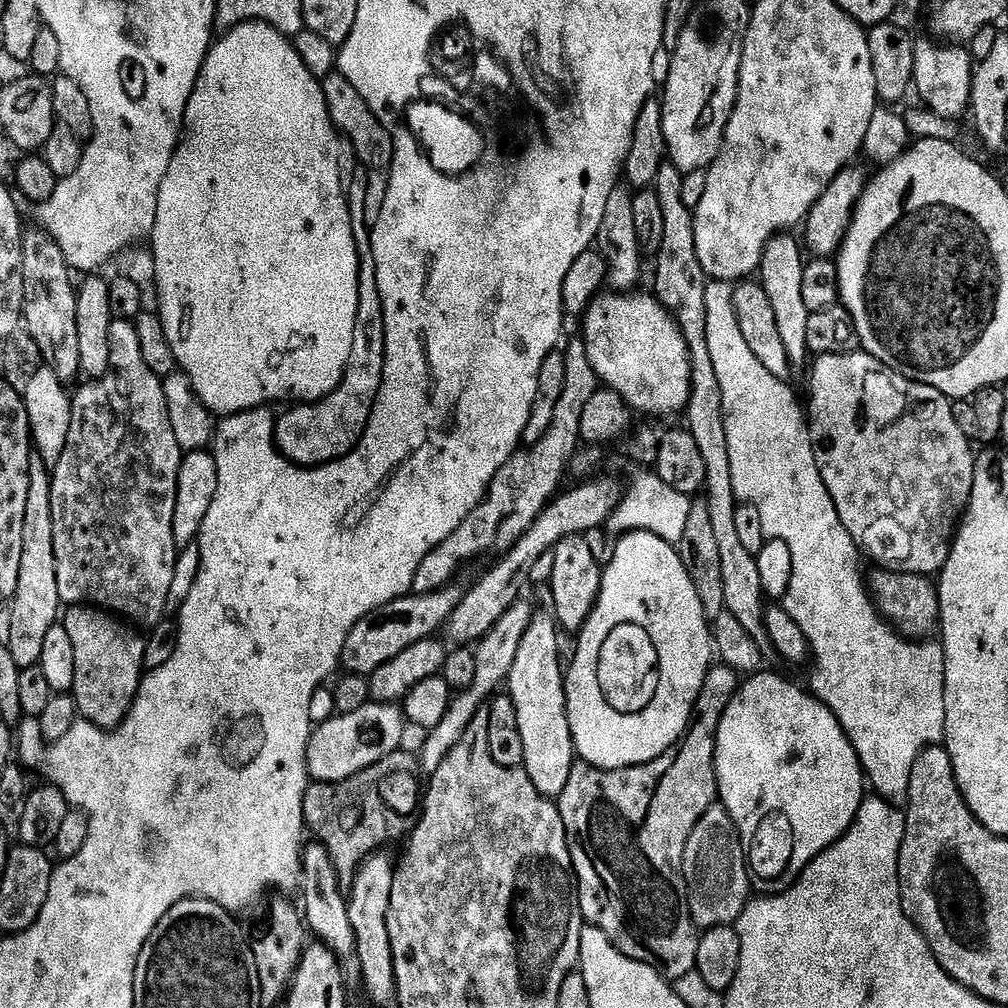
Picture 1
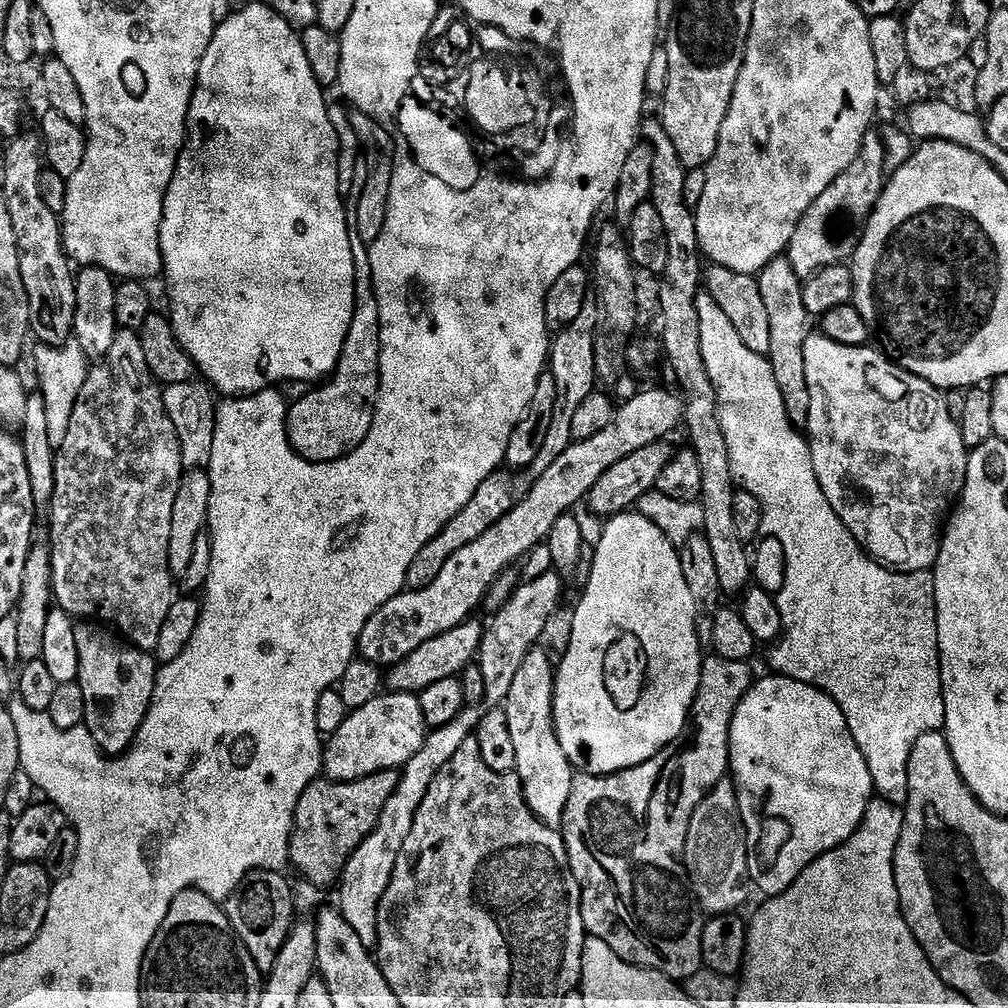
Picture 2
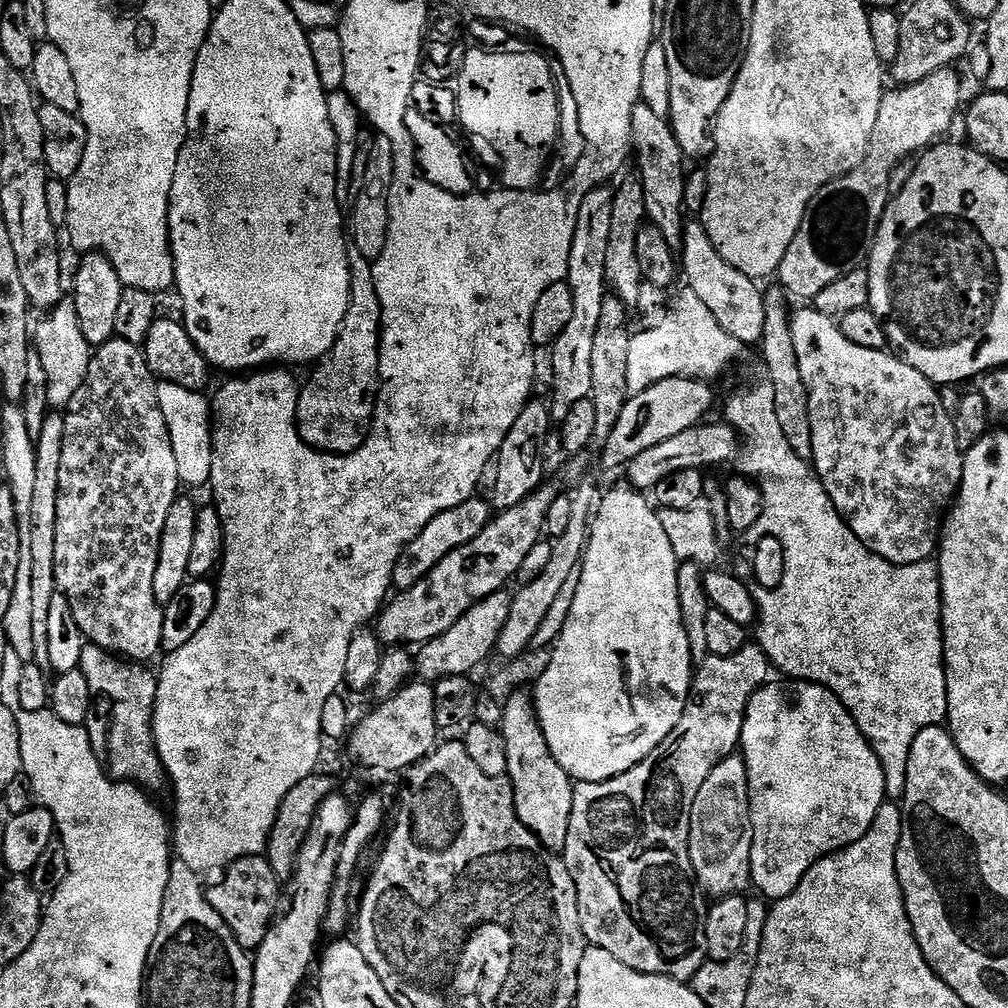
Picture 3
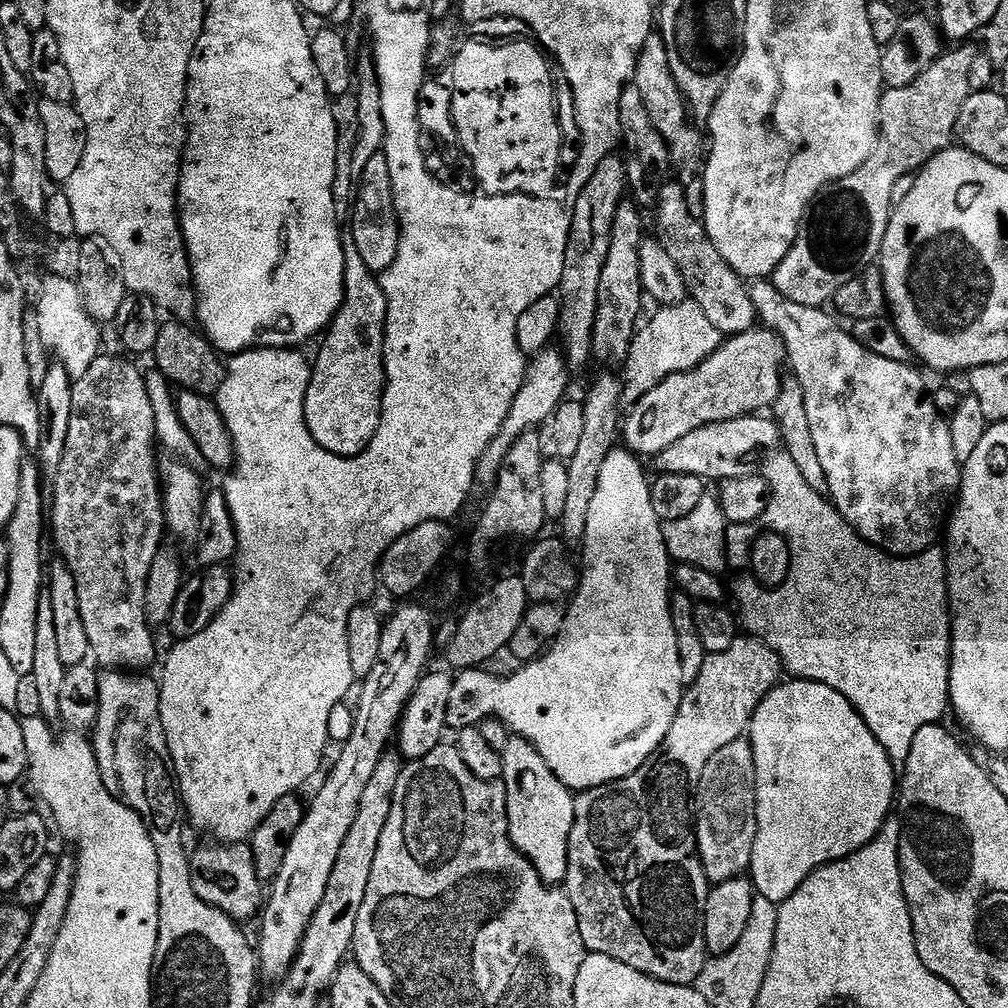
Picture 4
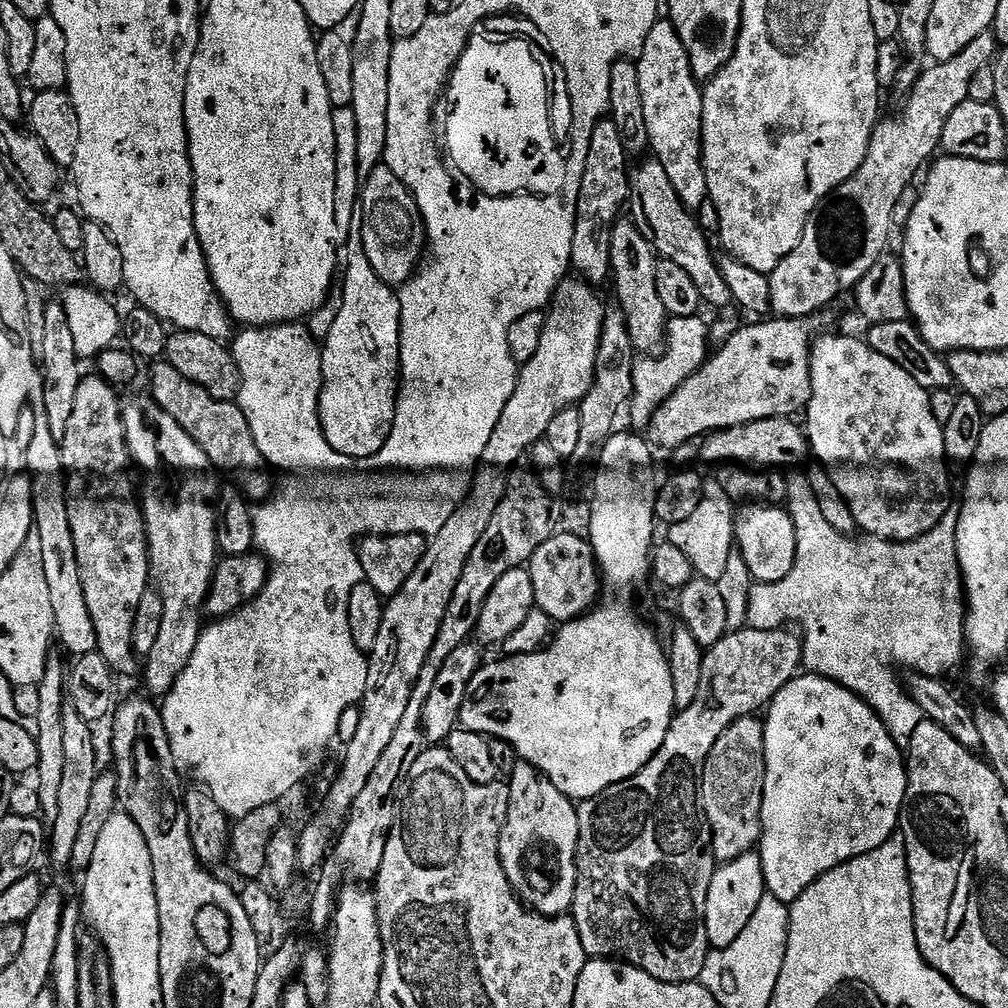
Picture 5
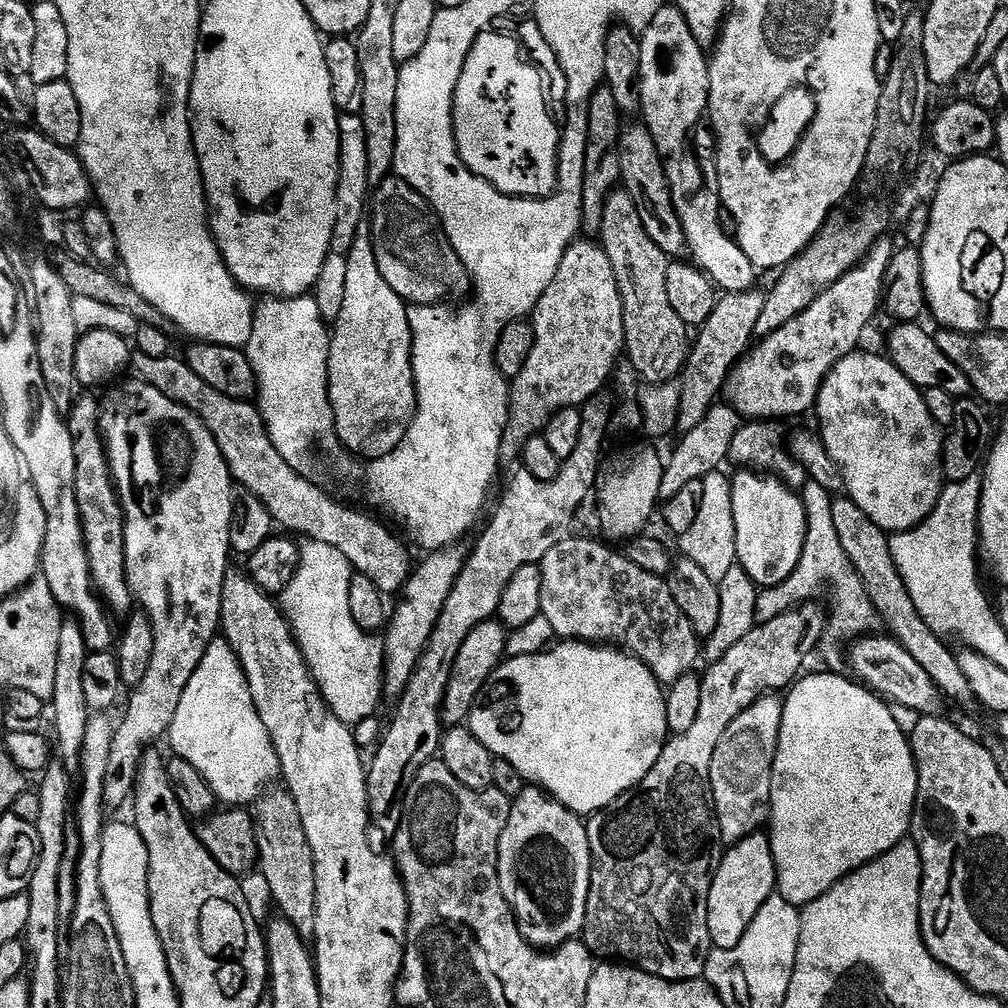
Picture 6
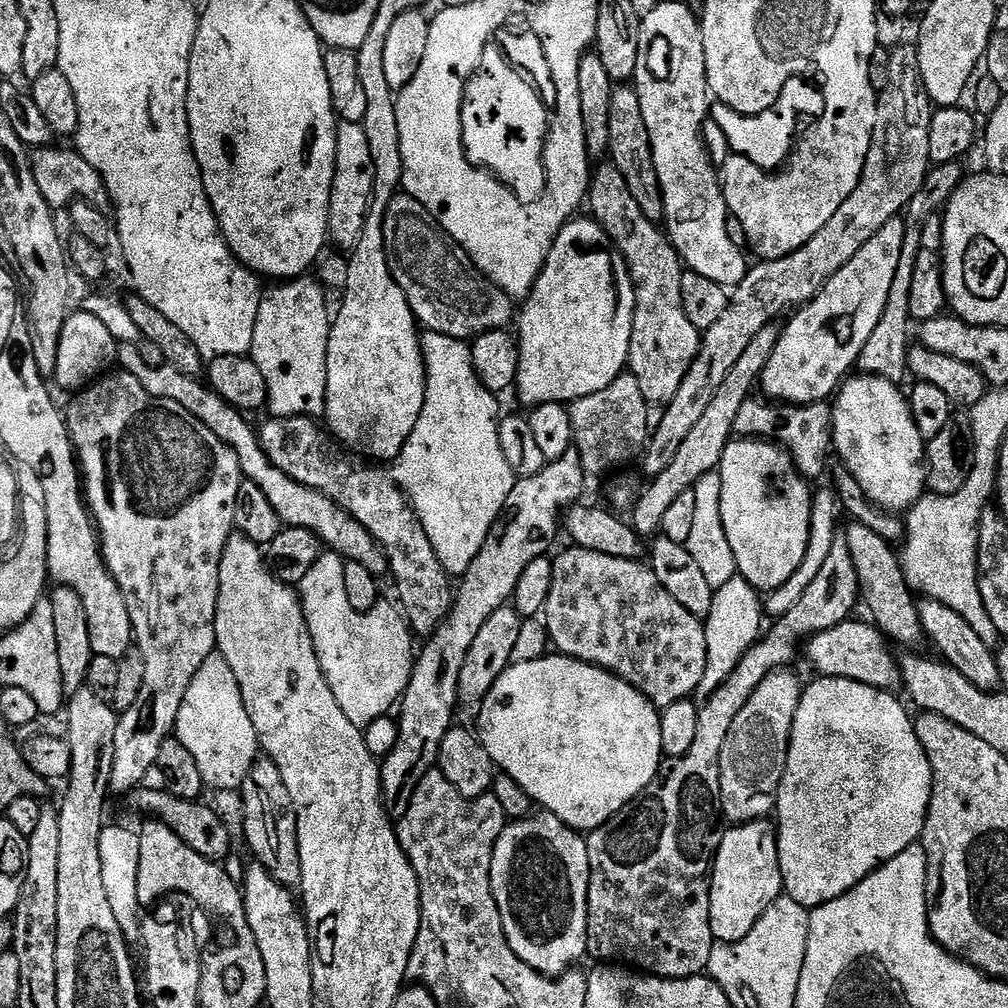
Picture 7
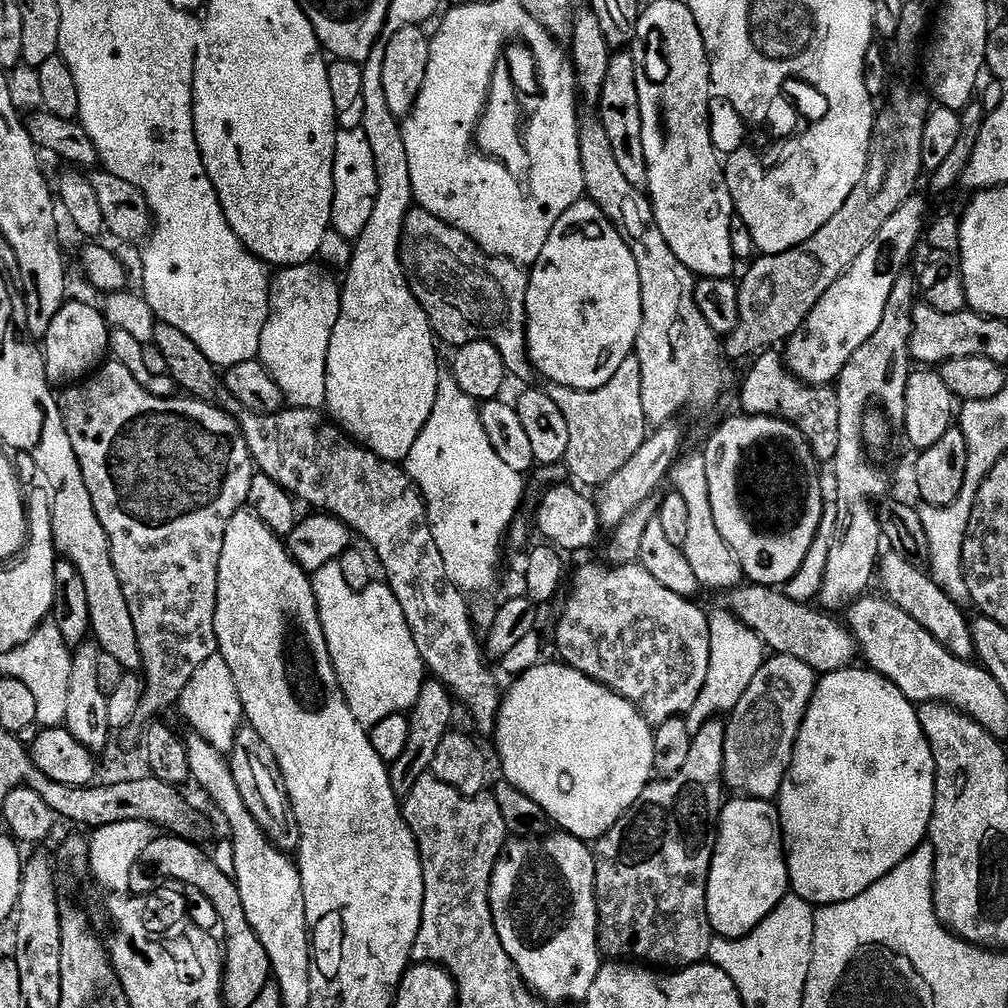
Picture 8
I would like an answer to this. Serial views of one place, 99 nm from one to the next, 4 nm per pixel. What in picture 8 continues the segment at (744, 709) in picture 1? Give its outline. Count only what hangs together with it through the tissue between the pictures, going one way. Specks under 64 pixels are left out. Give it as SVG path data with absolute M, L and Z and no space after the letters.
M849 666L819 677L816 692L812 695L812 701L804 715L804 721L794 746L792 761L780 787L778 797L780 831L784 833L790 888L795 895L801 896L803 900L807 900L813 906L841 904L850 898L858 898L858 894L870 890L870 886L874 886L882 877L890 874L890 870L894 870L894 866L901 864L919 844L925 843L934 810L934 798L936 797L934 754L930 750L930 742L918 722L917 705L904 697L902 690L898 690L898 686L891 684L880 673L873 672L864 666L856 667Z

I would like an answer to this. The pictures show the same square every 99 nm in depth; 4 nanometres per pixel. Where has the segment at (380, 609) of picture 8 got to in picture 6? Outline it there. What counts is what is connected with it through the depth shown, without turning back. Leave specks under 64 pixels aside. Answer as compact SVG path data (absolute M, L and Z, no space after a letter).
M305 539L300 544L298 570L282 593L282 611L292 628L292 639L302 650L328 709L349 726L377 715L376 707L384 696L384 641L360 629L350 614L348 587L353 575L350 562L334 546Z

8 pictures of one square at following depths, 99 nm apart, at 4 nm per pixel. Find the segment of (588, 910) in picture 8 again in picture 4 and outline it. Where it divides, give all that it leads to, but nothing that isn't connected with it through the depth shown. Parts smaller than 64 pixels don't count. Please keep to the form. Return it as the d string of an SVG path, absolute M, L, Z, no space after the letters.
M512 739L502 755L502 782L508 795L508 825L514 846L535 866L546 884L563 885L568 879L570 830L576 809L573 789L556 777L546 758L529 740Z

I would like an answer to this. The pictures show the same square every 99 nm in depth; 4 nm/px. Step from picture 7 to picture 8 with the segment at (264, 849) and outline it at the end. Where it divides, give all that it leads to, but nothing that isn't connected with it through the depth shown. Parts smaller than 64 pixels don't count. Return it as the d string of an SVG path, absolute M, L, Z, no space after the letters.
M242 726L236 731L230 763L234 782L238 782L238 794L242 794L242 802L246 802L246 810L254 814L254 822L262 826L262 830L275 848L287 854L295 853L300 847L300 827L288 802L284 781L280 779L280 767L276 765L274 754L270 754L270 746L262 742L258 730L250 726Z

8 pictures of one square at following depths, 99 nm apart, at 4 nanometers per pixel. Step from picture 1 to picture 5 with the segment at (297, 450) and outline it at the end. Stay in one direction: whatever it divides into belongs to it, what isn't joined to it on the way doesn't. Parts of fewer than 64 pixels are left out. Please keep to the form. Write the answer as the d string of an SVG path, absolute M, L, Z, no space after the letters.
M359 238L347 241L348 253L342 256L342 280L344 276L344 297L340 309L328 328L328 337L322 340L320 365L322 382L318 397L318 419L326 442L334 446L338 454L346 454L352 460L365 460L390 438L390 430L396 417L396 399L400 397L400 298L393 285L382 282L366 258L366 250Z

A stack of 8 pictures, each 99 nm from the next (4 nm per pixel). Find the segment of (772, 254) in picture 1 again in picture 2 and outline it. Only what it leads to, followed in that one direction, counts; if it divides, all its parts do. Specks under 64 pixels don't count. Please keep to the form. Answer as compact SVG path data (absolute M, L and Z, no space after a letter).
M786 256L771 260L757 275L762 302L769 315L770 350L768 358L774 370L782 400L786 405L787 416L793 425L807 427L810 412L809 383L806 382L805 340L810 335L806 329L810 323L808 311L803 305L803 281L794 274L793 267Z

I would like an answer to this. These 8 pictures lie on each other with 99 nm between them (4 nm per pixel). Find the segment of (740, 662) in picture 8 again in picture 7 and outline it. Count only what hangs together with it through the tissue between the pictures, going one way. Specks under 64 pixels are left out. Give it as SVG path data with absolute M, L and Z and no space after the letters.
M737 575L726 582L726 586L715 589L712 597L712 609L706 618L706 642L708 643L708 661L704 677L700 683L698 692L701 697L707 698L713 696L730 678L730 674L742 662L742 658L750 649L756 645L756 641L761 639L762 629L765 627L766 613L762 603L762 596L757 589L753 588L749 580L743 576Z

